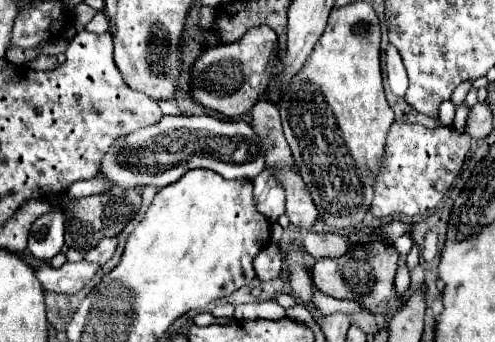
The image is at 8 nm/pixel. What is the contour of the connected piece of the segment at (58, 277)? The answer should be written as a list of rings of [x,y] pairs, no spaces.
[[[65,262],[61,268],[51,268],[49,264],[43,264],[37,268],[37,278],[41,286],[47,292],[57,292],[57,294],[77,294],[83,290],[93,276],[101,270],[99,264],[93,262]]]

